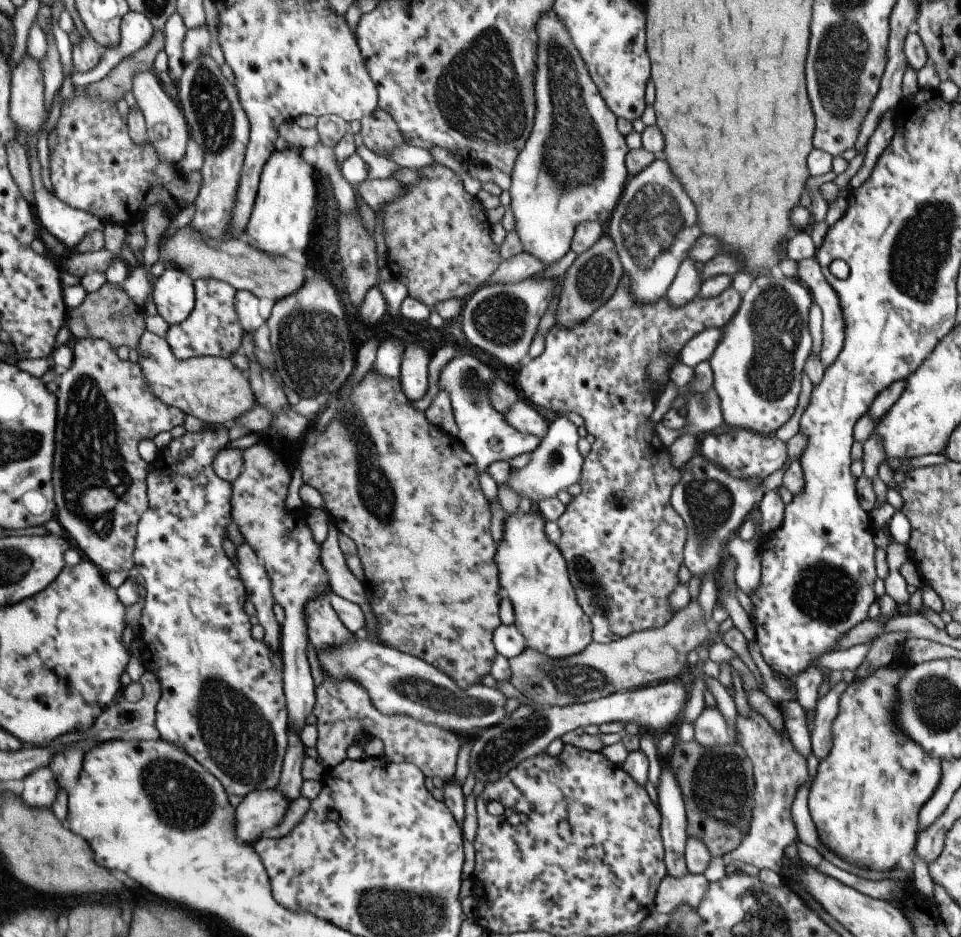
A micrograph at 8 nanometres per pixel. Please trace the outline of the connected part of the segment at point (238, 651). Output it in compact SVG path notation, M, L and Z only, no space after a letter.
M216 423L208 429L201 429L192 433L185 431L180 437L172 438L161 451L157 450L156 458L150 464L150 473L146 476L147 508L139 517L134 536L134 549L132 561L138 574L143 576L145 598L140 610L138 638L134 644L139 661L145 669L151 671L158 678L160 684L160 697L155 705L154 726L159 739L170 742L183 749L193 757L201 766L205 767L223 786L229 794L245 796L255 789L275 789L280 779L280 768L288 745L287 717L282 689L282 662L280 656L273 655L261 641L255 641L249 633L251 625L249 617L243 610L246 592L238 575L237 569L223 553L221 542L227 538L225 527L232 522L230 517L230 483L219 478L211 468L211 461L218 450L229 442L227 439L228 425Z

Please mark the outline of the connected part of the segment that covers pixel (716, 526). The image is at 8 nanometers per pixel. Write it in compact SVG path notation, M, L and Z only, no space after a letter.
M692 456L681 468L681 478L670 492L671 508L686 526L686 541L682 548L682 564L692 576L699 578L697 602L704 619L711 624L711 609L718 605L717 576L726 555L723 546L744 522L753 506L764 495L761 479L738 479L727 471L705 462L703 456Z

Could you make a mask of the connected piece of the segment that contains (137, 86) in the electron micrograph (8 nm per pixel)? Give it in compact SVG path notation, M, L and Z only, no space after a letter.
M153 71L139 72L131 78L131 93L136 101L137 108L143 115L147 141L153 146L153 150L159 154L163 162L175 163L181 160L186 148L186 140L189 138L188 126L185 118L175 100L169 98L166 89L157 80Z

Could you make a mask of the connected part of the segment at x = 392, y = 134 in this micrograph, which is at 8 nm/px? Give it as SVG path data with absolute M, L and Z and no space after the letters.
M378 107L363 116L359 122L358 133L363 146L378 156L384 156L397 144L404 144L403 136L399 134L399 128L395 126L393 118Z

